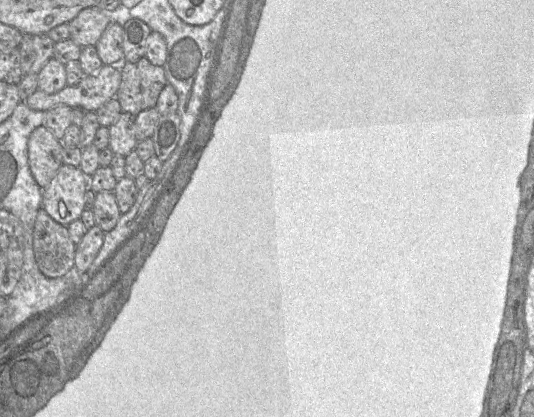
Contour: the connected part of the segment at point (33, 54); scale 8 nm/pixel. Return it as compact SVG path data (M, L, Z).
M24 34L18 47L23 75L38 74L53 58L55 44L47 35Z

